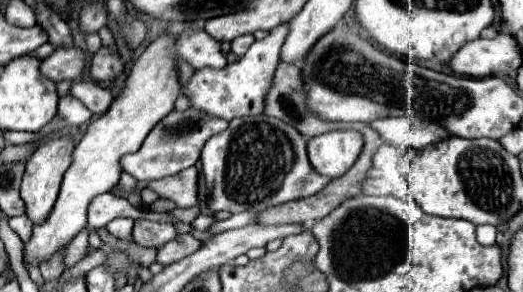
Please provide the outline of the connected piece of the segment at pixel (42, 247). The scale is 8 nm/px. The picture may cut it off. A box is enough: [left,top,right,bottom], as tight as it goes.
[23,23,195,267]

